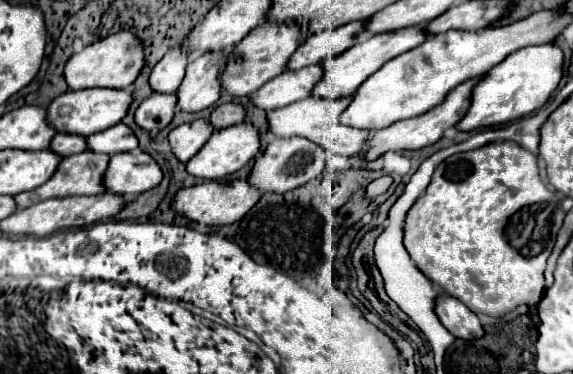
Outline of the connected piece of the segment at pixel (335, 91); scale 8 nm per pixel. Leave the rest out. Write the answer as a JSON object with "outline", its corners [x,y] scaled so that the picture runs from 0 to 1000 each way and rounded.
{"outline":[[[710,72],[710,78],[696,78],[689,88],[661,88],[654,99],[630,104],[623,120],[616,120],[602,142],[585,147],[585,152],[567,163],[567,206],[560,211],[560,222],[553,222],[553,233],[546,238],[546,254],[574,259],[574,265],[592,265],[592,259],[620,249],[620,238],[647,195],[654,195],[661,179],[668,179],[682,152],[693,152],[696,142],[707,142],[714,131],[731,126],[738,110],[745,110],[745,99],[749,99],[749,88],[745,88],[742,72]]]}

